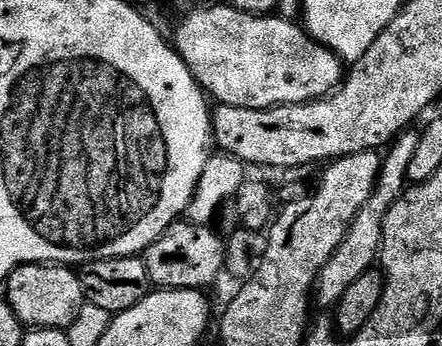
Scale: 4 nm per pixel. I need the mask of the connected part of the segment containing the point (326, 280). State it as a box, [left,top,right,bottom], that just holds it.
[316,130,419,310]

